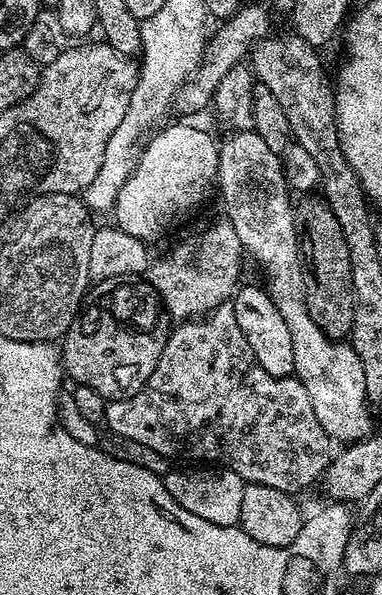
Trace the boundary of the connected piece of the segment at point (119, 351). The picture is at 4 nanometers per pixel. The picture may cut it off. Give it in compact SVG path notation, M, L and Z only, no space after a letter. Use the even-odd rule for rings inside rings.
M90 311L81 320L80 325L75 325L62 336L60 350L62 352L62 370L67 376L75 380L77 386L96 389L100 397L108 401L124 399L136 393L140 393L142 386L152 377L152 369L156 369L156 361L160 361L163 336L151 333L149 330L137 330L125 322L117 323L106 311Z

